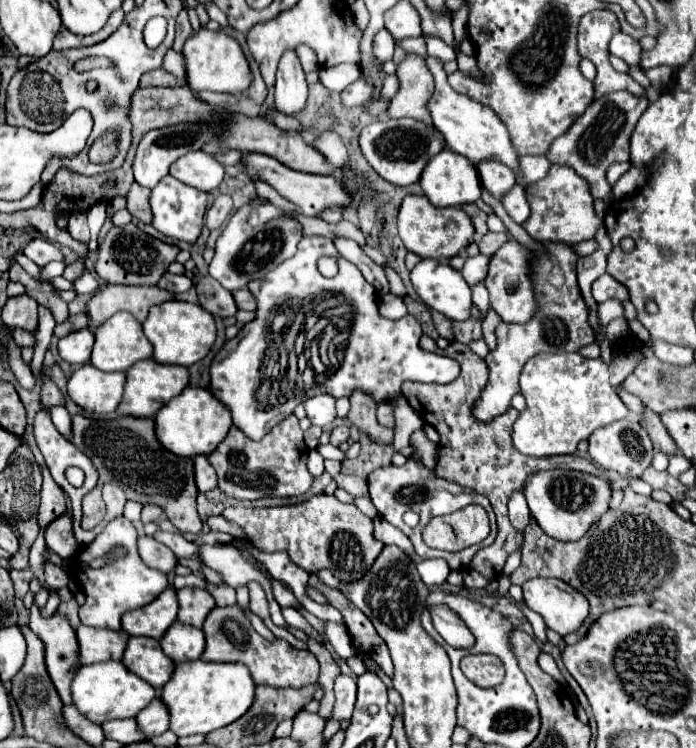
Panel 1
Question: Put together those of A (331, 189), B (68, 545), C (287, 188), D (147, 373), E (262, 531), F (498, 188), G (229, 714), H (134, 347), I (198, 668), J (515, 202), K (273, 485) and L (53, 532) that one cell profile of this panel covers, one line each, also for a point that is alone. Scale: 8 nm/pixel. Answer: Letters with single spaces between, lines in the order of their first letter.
A C
B L
D
E
F
G I
H
J
K

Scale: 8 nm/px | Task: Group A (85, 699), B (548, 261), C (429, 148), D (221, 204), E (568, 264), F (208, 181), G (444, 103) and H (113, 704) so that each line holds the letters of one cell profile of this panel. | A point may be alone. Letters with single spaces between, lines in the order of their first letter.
A H
B E
C
D
F
G

